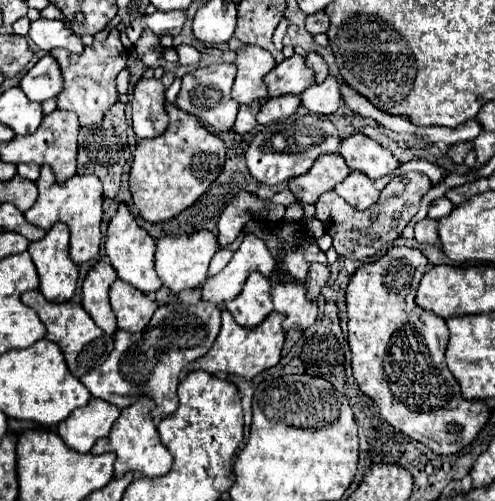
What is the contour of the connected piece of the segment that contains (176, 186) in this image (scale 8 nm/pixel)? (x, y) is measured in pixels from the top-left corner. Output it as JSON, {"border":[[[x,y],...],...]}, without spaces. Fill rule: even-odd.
{"border":[[[166,104],[166,112],[170,116],[166,132],[152,140],[138,140],[130,168],[128,184],[132,202],[146,222],[174,218],[192,206],[218,178],[226,160],[224,142],[200,120],[196,120],[196,116],[180,110],[174,104]]]}

